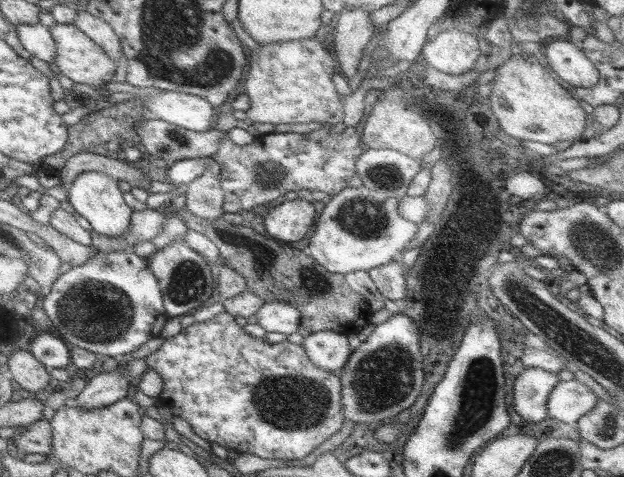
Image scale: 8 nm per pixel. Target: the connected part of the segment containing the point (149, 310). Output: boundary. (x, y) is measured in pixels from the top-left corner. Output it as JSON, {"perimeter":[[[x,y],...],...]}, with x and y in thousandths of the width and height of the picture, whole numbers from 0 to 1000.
{"perimeter":[[[202,518],[200,526],[157,526],[139,549],[117,558],[98,574],[80,602],[75,618],[67,621],[66,646],[98,698],[98,706],[117,727],[130,727],[144,740],[168,748],[194,748],[220,734],[239,711],[256,706],[264,675],[272,669],[261,639],[261,604],[240,566],[234,543],[221,539],[215,522]]]}

